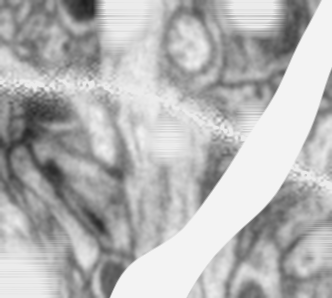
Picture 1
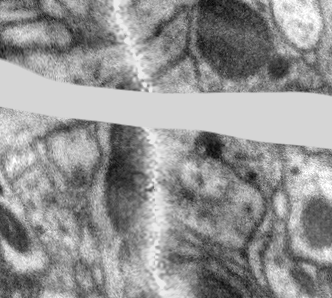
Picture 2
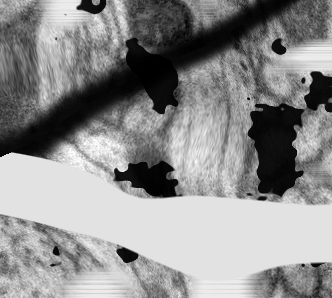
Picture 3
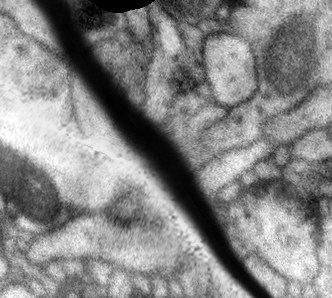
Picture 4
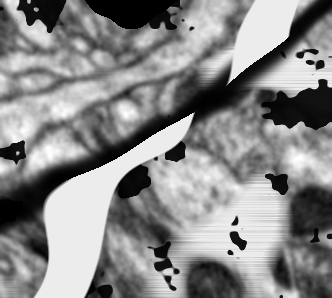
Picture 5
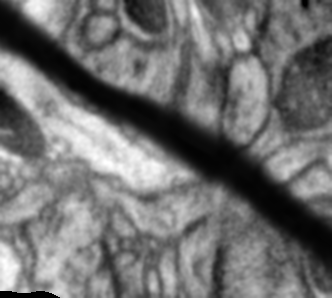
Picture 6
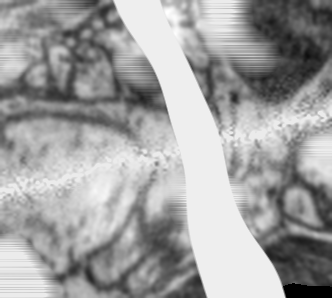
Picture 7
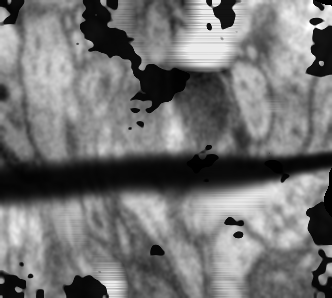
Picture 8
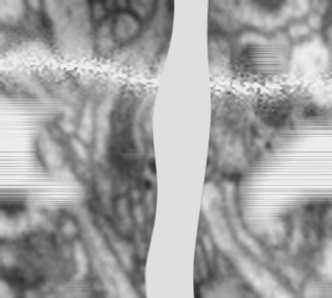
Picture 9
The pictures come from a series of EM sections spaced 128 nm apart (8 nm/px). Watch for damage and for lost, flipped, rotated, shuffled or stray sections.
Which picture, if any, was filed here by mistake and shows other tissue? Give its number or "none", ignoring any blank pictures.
7

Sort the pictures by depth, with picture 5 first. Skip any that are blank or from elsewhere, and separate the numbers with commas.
5, 2, 9, 8, 4, 6, 3, 1

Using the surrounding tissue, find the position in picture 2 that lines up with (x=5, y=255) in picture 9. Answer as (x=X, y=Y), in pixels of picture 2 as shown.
(x=27, y=289)

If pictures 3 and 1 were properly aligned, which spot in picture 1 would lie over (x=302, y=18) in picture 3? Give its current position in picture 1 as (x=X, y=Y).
(x=278, y=46)

